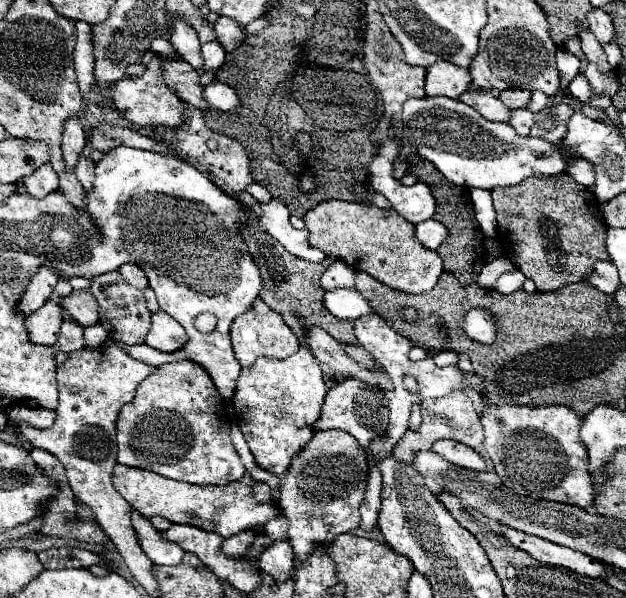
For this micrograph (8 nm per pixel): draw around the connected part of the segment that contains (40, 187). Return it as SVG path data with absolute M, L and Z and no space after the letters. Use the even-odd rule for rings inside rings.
M44 164L40 166L36 172L32 172L30 176L22 178L22 184L26 186L26 192L34 198L44 198L50 192L58 190L58 174L54 172L52 164Z

